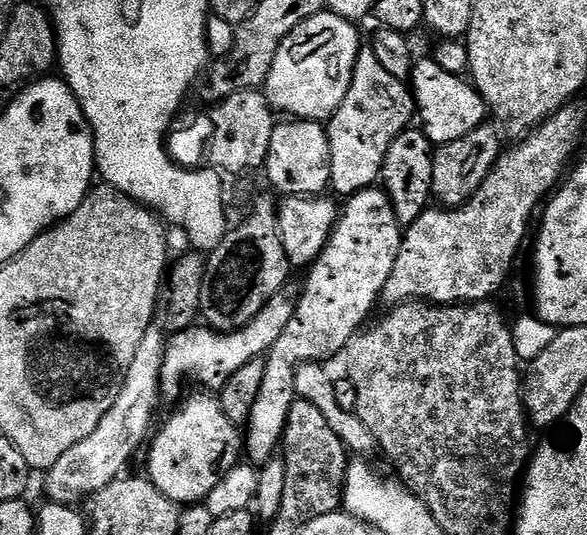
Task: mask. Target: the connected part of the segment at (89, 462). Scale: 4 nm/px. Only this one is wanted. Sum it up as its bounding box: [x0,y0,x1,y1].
[46,328,165,507]

